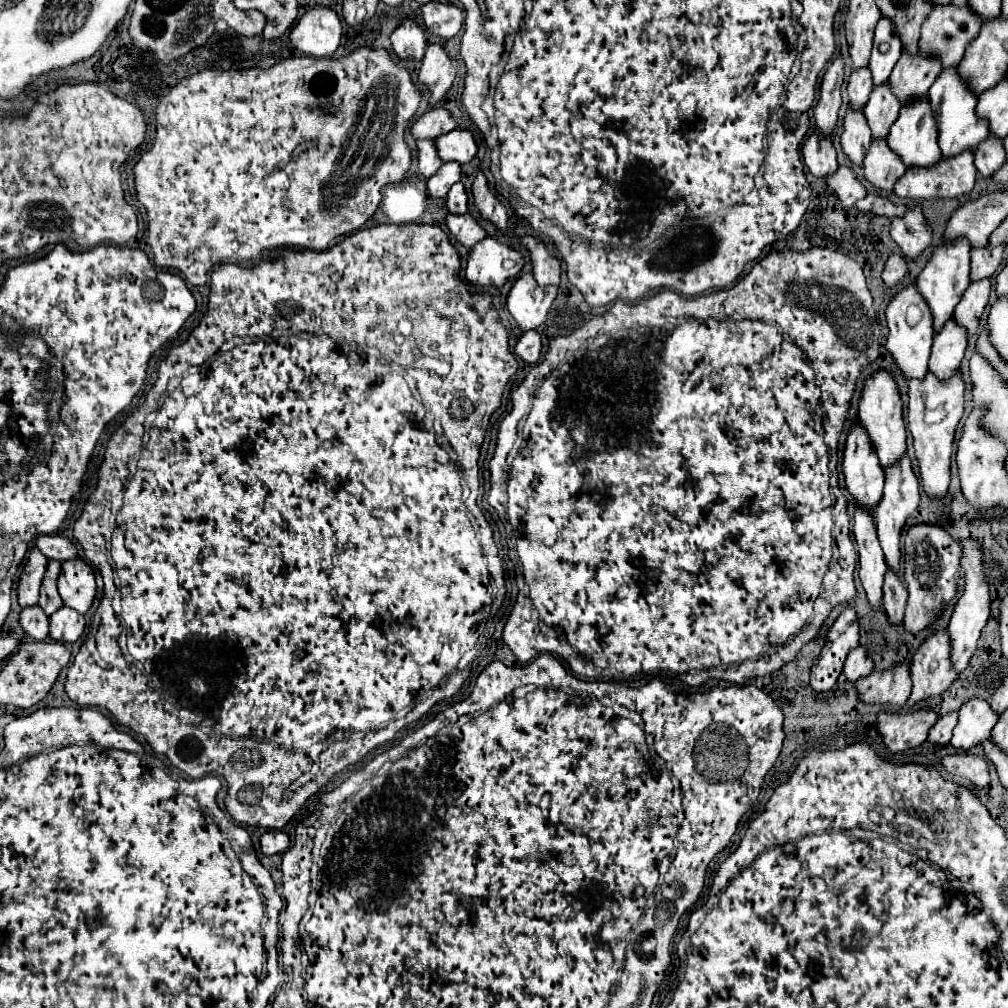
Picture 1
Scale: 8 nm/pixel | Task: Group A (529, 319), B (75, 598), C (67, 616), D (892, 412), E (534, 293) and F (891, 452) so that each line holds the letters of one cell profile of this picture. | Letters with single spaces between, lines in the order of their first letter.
A E
B
C
D F

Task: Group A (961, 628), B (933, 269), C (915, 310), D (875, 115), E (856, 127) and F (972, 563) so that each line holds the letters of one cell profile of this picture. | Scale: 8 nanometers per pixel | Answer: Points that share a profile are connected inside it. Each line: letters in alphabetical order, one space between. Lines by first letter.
A F
B
C
D
E

